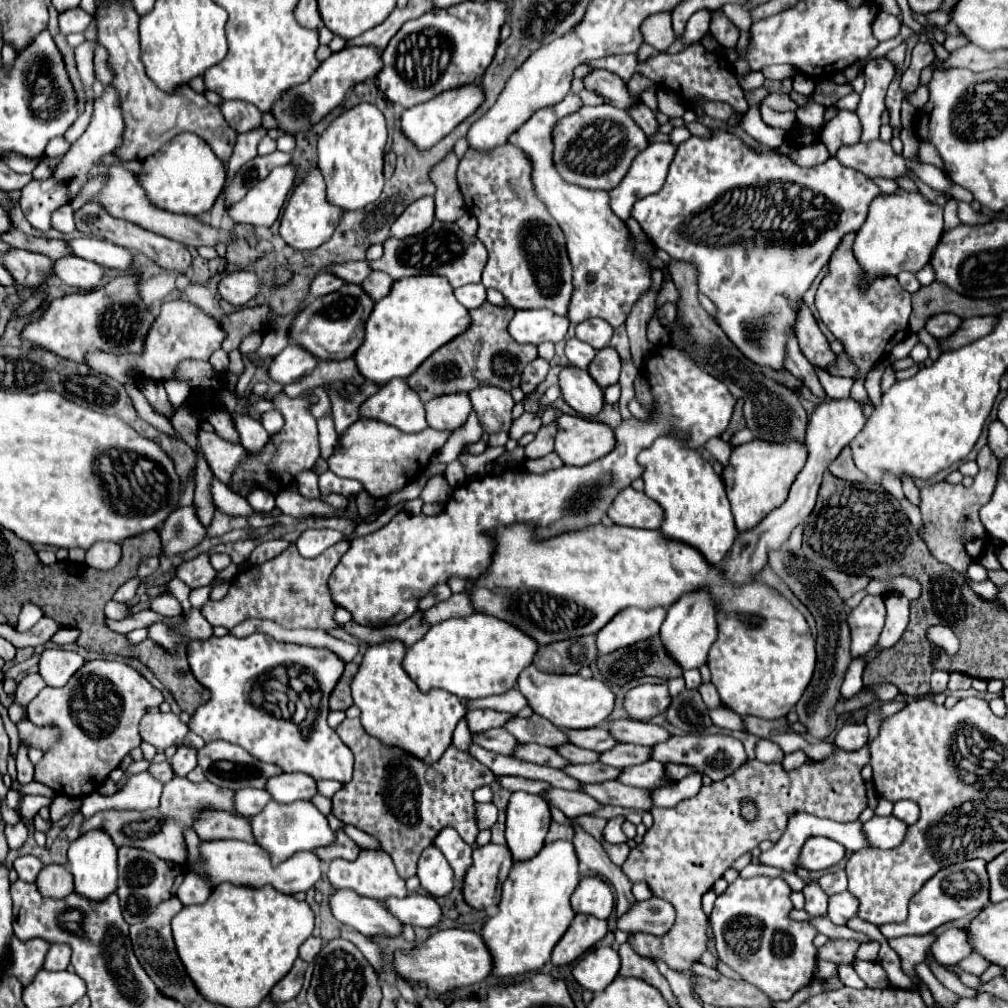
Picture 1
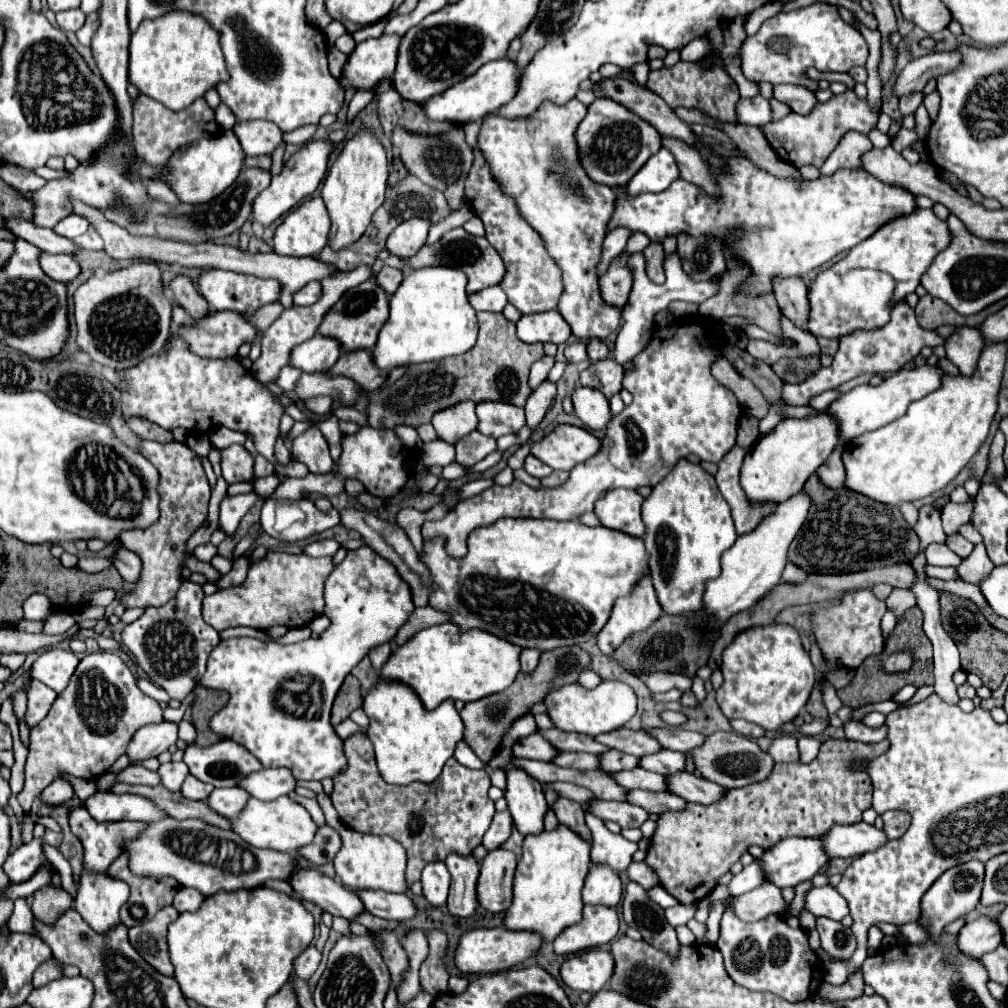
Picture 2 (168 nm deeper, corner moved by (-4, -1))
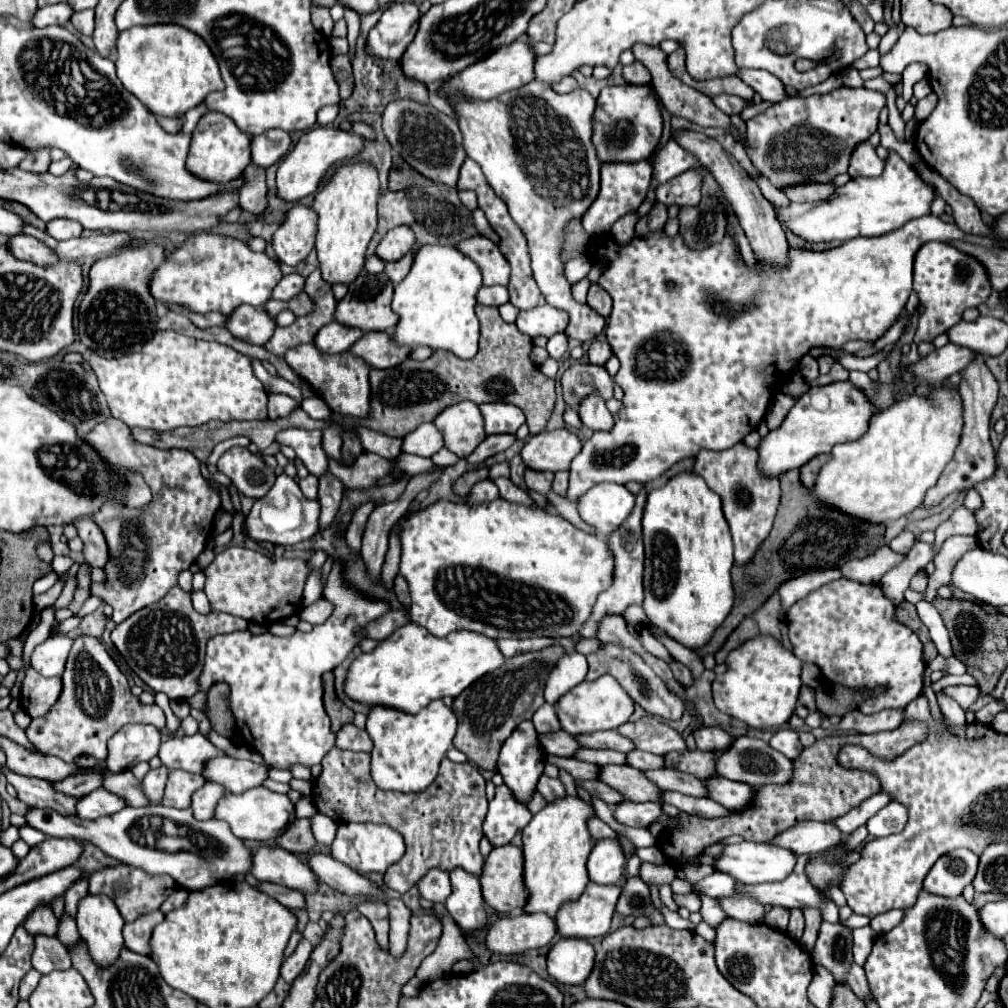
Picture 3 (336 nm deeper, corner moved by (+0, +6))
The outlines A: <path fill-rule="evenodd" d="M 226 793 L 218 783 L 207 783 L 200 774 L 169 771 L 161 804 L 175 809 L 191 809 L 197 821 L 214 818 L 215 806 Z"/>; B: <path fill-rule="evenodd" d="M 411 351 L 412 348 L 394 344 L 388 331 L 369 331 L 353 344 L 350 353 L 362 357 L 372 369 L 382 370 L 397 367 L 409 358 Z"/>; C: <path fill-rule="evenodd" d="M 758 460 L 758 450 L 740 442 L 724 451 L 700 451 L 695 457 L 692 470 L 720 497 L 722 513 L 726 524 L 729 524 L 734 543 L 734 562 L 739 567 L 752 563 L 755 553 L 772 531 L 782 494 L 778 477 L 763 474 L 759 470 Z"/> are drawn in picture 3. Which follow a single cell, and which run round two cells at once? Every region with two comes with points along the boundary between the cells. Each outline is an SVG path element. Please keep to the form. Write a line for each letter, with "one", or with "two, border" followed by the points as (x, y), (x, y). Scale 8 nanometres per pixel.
A: two, border (206, 782), (190, 797), (190, 807)
B: one
C: one

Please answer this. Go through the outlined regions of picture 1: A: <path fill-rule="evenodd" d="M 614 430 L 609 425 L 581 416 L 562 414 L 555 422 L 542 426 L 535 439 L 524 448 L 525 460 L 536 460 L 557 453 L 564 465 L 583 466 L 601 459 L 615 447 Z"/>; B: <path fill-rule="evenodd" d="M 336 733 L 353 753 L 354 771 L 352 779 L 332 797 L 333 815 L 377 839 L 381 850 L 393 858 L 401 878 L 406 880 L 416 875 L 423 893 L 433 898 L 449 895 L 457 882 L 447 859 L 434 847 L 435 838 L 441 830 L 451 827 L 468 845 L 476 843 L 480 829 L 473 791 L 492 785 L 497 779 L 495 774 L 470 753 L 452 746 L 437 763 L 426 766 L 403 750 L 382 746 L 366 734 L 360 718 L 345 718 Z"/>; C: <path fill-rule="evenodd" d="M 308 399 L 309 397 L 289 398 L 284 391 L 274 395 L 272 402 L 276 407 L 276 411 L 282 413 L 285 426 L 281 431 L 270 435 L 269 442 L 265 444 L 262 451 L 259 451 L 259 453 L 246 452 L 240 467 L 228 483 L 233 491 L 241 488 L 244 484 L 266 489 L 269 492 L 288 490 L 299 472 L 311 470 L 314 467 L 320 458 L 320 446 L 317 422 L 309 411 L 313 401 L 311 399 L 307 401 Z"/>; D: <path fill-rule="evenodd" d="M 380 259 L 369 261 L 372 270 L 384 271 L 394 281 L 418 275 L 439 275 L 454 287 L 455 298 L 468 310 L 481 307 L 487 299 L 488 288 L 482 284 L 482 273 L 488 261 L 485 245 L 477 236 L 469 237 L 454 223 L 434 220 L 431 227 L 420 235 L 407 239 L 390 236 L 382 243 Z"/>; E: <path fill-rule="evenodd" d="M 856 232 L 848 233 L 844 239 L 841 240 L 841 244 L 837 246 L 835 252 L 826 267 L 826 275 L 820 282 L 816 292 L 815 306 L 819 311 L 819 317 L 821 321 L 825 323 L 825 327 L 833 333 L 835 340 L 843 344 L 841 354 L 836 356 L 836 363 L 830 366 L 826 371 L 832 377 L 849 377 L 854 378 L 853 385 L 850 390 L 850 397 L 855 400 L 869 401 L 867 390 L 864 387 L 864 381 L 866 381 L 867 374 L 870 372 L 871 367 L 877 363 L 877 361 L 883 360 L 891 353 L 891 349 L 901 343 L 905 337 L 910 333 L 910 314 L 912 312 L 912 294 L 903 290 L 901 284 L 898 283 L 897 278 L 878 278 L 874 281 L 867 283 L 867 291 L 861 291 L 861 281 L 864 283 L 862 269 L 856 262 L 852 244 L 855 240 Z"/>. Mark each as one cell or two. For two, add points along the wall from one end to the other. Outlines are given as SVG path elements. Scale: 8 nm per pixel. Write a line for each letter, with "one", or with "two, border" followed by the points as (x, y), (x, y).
A: two, border (555, 421), (556, 432), (553, 435), (554, 451)
B: two, border (433, 846), (427, 847), (420, 854), (417, 859), (416, 874)
C: one
D: two, border (481, 283), (468, 283), (454, 289)
E: two, border (844, 350), (850, 362), (858, 370), (854, 378)

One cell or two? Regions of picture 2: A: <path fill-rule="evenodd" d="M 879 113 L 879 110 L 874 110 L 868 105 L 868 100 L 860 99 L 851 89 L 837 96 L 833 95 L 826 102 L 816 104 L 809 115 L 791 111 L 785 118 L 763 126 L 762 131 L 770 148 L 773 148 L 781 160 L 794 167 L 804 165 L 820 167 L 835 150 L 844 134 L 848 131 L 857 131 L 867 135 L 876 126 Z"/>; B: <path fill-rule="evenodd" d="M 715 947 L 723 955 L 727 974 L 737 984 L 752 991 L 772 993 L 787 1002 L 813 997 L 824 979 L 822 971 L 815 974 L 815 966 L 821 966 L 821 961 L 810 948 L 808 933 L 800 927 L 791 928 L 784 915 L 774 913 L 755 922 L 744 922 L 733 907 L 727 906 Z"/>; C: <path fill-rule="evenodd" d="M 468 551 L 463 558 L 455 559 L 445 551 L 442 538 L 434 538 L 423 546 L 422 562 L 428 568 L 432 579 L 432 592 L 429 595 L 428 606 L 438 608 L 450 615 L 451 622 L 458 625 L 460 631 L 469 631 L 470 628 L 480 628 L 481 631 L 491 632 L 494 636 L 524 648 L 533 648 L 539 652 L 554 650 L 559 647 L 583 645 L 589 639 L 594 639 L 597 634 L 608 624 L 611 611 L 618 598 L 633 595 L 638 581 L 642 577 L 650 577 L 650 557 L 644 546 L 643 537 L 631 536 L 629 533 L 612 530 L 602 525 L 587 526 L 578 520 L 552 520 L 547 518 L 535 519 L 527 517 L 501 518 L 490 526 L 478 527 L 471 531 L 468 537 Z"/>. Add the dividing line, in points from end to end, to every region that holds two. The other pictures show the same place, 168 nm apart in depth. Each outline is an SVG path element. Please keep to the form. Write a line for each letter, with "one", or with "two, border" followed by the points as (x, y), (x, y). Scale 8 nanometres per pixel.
A: one
B: one
C: one

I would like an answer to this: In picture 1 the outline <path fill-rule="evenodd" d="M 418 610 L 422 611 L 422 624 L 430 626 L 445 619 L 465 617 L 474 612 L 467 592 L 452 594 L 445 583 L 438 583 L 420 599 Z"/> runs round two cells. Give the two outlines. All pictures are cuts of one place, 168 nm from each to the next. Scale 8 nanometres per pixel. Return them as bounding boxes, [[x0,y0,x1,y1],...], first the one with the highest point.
[[418,583,452,611],[421,592,474,626]]

